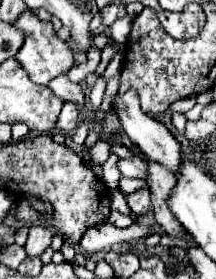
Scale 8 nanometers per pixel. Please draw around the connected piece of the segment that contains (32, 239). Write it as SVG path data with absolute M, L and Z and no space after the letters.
M32 226L26 242L26 252L28 256L40 256L52 242L52 230L46 226Z

